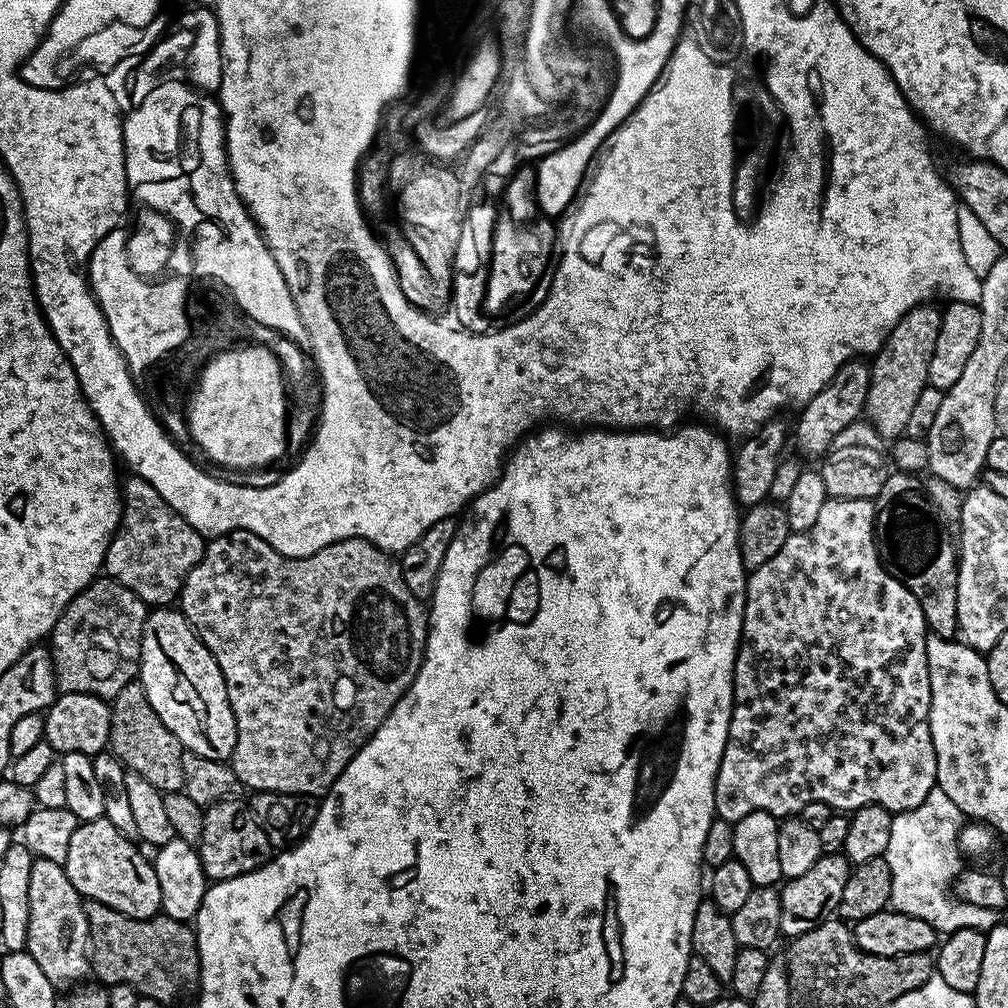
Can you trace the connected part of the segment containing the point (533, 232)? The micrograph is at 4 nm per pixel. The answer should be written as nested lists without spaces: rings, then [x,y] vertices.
[[[525,167],[518,169],[504,185],[504,208],[502,204],[496,214],[493,250],[486,264],[488,281],[483,311],[492,318],[501,316],[501,321],[504,322],[526,318],[529,316],[529,309],[536,309],[543,302],[552,285],[554,271],[550,261],[554,256],[558,232],[557,229],[552,229],[553,221],[542,214],[537,201],[535,169]]]

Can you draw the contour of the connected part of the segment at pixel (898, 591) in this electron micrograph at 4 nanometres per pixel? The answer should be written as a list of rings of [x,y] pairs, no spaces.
[[[829,498],[822,506],[818,514],[818,519],[814,521],[814,526],[805,532],[793,532],[786,538],[786,546],[770,558],[763,566],[751,569],[748,576],[748,589],[746,590],[746,602],[744,603],[744,621],[742,622],[742,634],[740,635],[740,649],[736,655],[736,665],[734,666],[734,678],[732,679],[732,717],[728,727],[728,737],[726,746],[722,754],[720,769],[714,782],[714,806],[716,815],[721,820],[737,824],[746,814],[755,812],[768,812],[777,818],[795,817],[803,808],[810,806],[810,802],[826,802],[834,810],[839,810],[844,814],[851,814],[857,808],[865,808],[871,804],[882,806],[887,812],[893,814],[914,810],[914,806],[921,806],[926,801],[926,796],[930,794],[932,788],[936,787],[936,755],[934,754],[934,742],[930,738],[930,670],[926,662],[926,646],[928,645],[928,623],[922,614],[922,606],[918,606],[918,598],[906,590],[898,578],[894,578],[884,569],[884,563],[880,561],[880,552],[876,549],[876,505],[870,500],[834,500]]]

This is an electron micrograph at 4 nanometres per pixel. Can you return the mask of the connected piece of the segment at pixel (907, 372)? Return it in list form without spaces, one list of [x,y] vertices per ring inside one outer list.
[[[925,302],[907,312],[884,339],[883,346],[871,361],[870,390],[866,394],[863,415],[866,420],[868,416],[878,435],[885,436],[885,441],[891,442],[905,435],[906,422],[910,422],[918,394],[929,387],[930,358],[934,354],[934,342],[938,342],[941,313],[941,309],[934,305]]]

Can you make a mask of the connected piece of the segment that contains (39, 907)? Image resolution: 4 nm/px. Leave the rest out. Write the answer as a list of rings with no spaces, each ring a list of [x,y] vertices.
[[[33,859],[30,870],[30,922],[26,950],[42,966],[42,974],[57,986],[75,985],[90,972],[90,937],[85,901],[66,878],[63,864]]]

